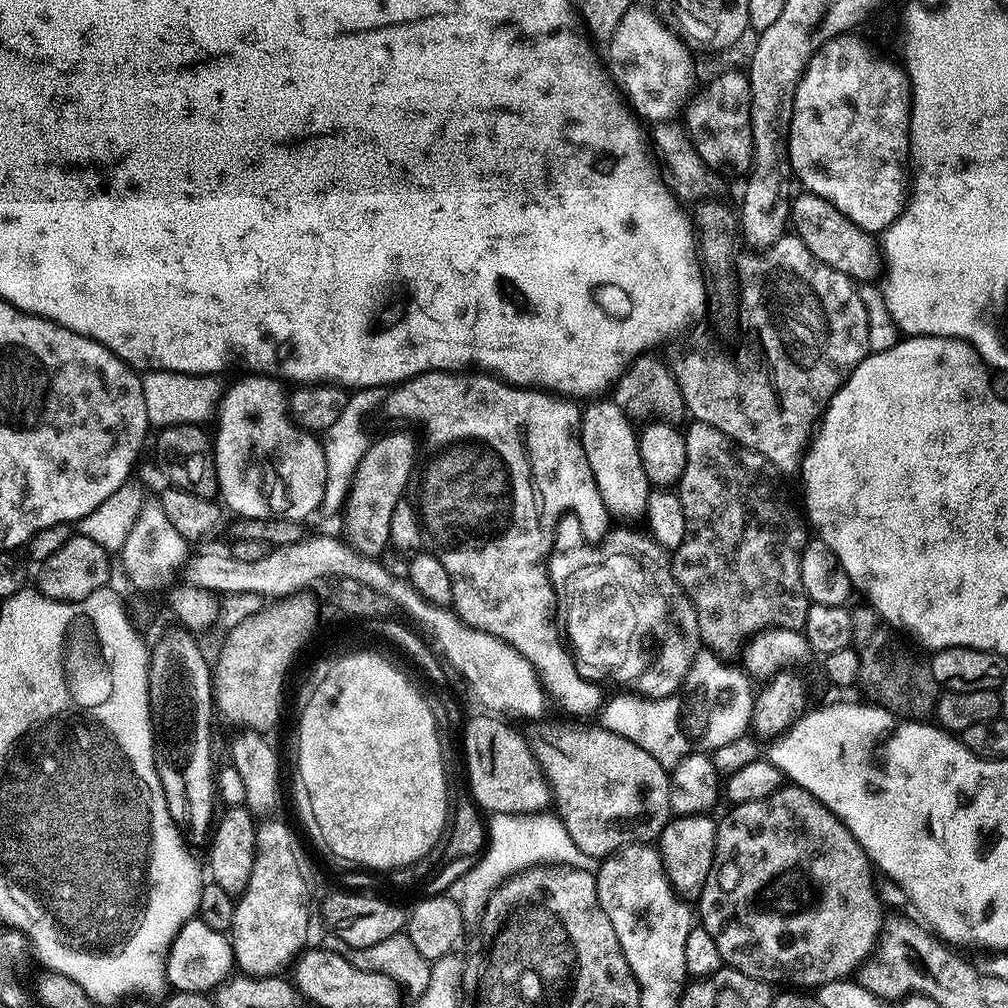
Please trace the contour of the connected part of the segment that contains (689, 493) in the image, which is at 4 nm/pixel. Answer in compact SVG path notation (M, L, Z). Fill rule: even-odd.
M692 422L689 425L689 428L686 428L684 432L686 470L682 474L678 485L680 501L686 514L686 538L682 542L682 546L675 548L674 555L670 560L670 567L672 577L680 585L681 592L691 600L694 606L696 617L698 618L698 626L700 627L701 641L711 651L715 652L717 656L732 658L728 656L734 655L735 652L737 655L745 641L755 636L757 632L764 632L768 628L803 629L810 601L802 582L802 554L804 553L804 547L808 545L810 539L810 528L806 523L805 517L798 511L798 508L798 513L796 513L796 508L792 505L791 498L784 493L784 488L780 485L780 480L782 480L781 473L777 472L774 465L766 457L754 450L745 448L743 444L738 444L736 441L731 440L726 434L722 434L722 430L714 427L713 424Z

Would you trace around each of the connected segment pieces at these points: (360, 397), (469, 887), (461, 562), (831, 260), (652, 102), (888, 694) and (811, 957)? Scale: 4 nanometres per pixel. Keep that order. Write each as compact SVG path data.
M374 388L356 390L348 397L345 409L330 427L322 433L322 443L326 454L326 490L322 494L320 508L328 516L339 517L345 507L348 491L352 487L352 477L356 475L356 467L366 454L370 443L370 435L364 429L364 419L378 408L378 392Z
M497 812L487 821L487 843L482 855L473 863L477 864L450 889L450 895L459 904L465 921L478 919L492 891L515 872L527 873L541 866L581 868L593 874L600 871L601 861L590 854L582 854L582 850L574 846L574 838L570 838L563 821L558 818L547 820L546 817L544 814Z
M425 374L417 376L415 380L407 381L393 387L388 397L383 397L382 412L392 420L401 420L401 425L425 424L432 430L432 436L441 440L444 445L440 453L424 468L424 481L420 484L420 500L418 499L418 511L424 525L425 537L432 540L431 547L435 549L440 561L446 566L446 572L452 576L454 586L454 598L452 604L454 611L466 626L477 628L486 634L492 634L494 638L502 638L518 654L522 654L534 666L534 670L540 676L540 682L544 686L545 693L553 701L558 700L568 711L576 716L592 716L603 709L606 703L606 695L599 683L590 680L581 674L580 669L569 649L566 647L565 637L562 635L561 625L558 623L558 593L552 586L552 579L548 577L548 557L552 555L552 543L556 537L556 527L561 516L574 514L580 520L584 531L584 539L589 542L599 542L610 531L610 513L606 502L602 502L602 494L598 494L598 482L594 482L594 474L590 470L590 462L586 462L584 447L580 441L580 414L582 411L579 403L565 398L559 394L553 394L548 390L539 388L521 388L515 384L507 383L492 374L476 374L480 376L464 376L468 374Z
M801 191L799 195L793 195L790 200L790 228L797 238L806 242L806 250L810 250L810 254L814 254L818 262L846 274L854 282L875 281L875 276L881 275L882 272L882 248L877 237L862 230L856 223L851 222L850 218L846 218L836 206L832 206L824 198L818 198L813 192Z
M633 6L622 14L622 22L607 41L606 67L631 111L645 121L668 122L679 117L696 84L696 68L688 53L689 45L665 24L650 9Z
M870 606L864 608L851 609L852 621L854 622L854 638L852 639L856 652L860 655L860 678L859 687L864 687L864 692L871 703L876 704L879 708L884 708L888 712L893 712L898 718L904 720L927 721L935 713L936 697L940 695L942 689L937 684L931 667L924 664L899 640L897 633L883 620L874 609Z
M795 786L779 788L766 798L758 798L758 802L746 802L727 809L724 821L716 826L716 857L712 863L712 872L706 878L706 886L698 897L698 920L705 930L718 942L718 954L722 954L725 965L755 980L763 980L769 986L791 986L796 990L815 990L835 980L851 977L860 965L872 955L876 941L886 923L882 907L881 893L872 885L874 865L867 854L858 846L854 834L834 815L825 804L818 802L814 794Z

